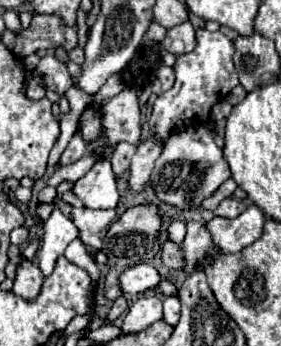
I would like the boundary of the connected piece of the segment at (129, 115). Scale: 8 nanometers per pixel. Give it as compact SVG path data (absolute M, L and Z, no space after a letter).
M122 89L102 109L102 127L108 135L110 145L120 141L138 145L140 143L140 107L134 89Z

